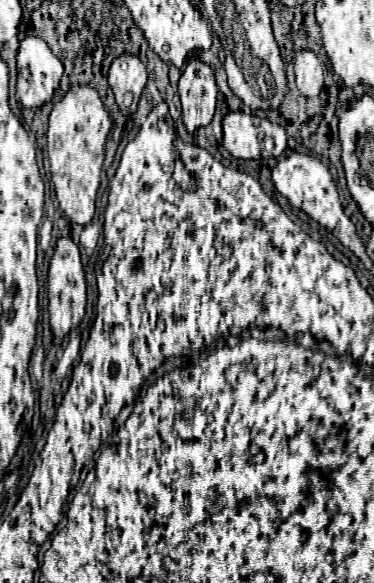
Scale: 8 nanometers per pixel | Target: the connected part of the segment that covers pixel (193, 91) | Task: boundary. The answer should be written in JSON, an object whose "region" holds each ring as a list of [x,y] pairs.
{"region":[[[190,59],[178,81],[178,93],[188,133],[206,127],[214,117],[218,95],[212,67],[200,59]]]}

